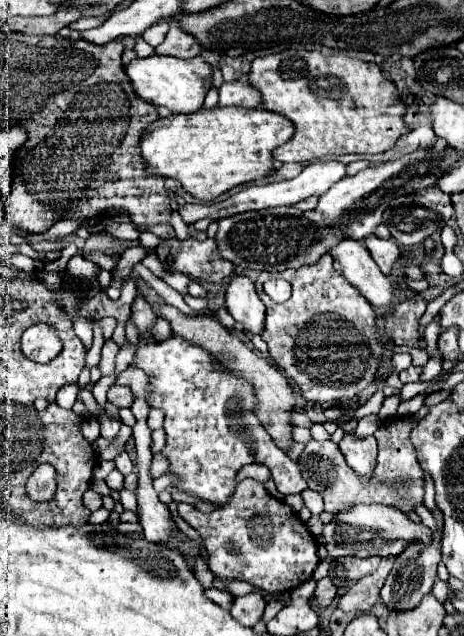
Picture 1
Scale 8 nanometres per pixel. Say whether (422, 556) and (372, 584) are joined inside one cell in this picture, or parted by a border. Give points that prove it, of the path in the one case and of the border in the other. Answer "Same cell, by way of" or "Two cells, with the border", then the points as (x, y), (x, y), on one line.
Two cells, with the border (380, 602), (381, 589), (383, 588), (383, 585), (385, 585), (387, 577), (390, 575), (391, 569), (393, 568), (393, 565), (396, 561), (396, 556)

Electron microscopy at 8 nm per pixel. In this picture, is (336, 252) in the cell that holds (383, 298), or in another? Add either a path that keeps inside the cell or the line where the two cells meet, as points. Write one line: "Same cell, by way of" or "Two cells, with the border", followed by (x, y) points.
Same cell, by way of (356, 276)

